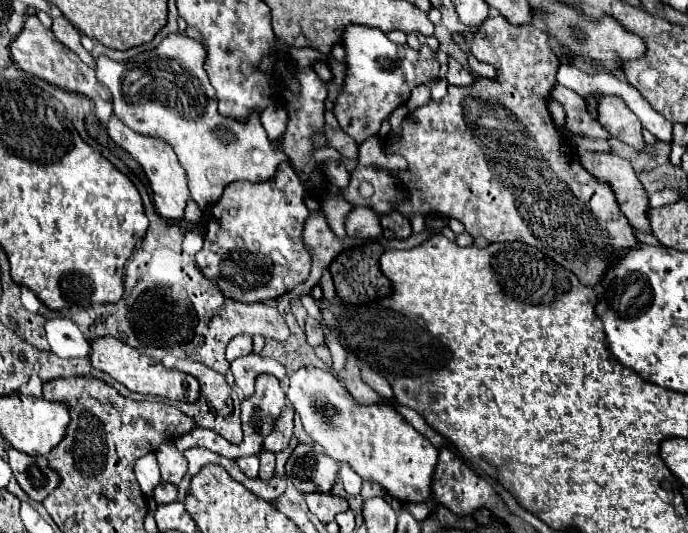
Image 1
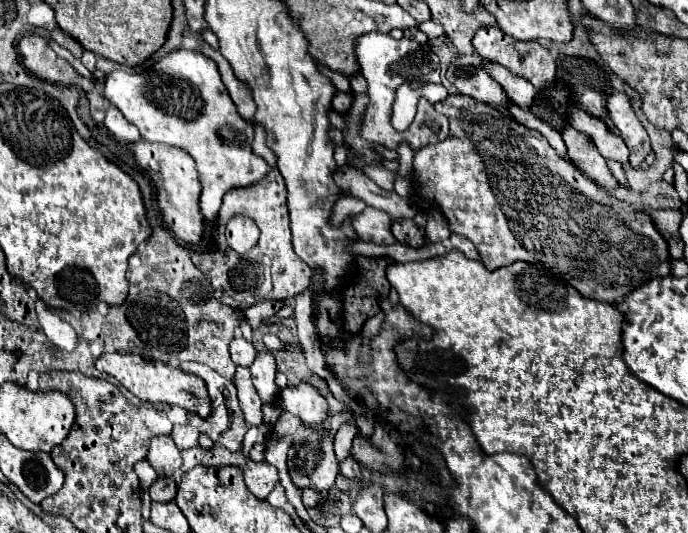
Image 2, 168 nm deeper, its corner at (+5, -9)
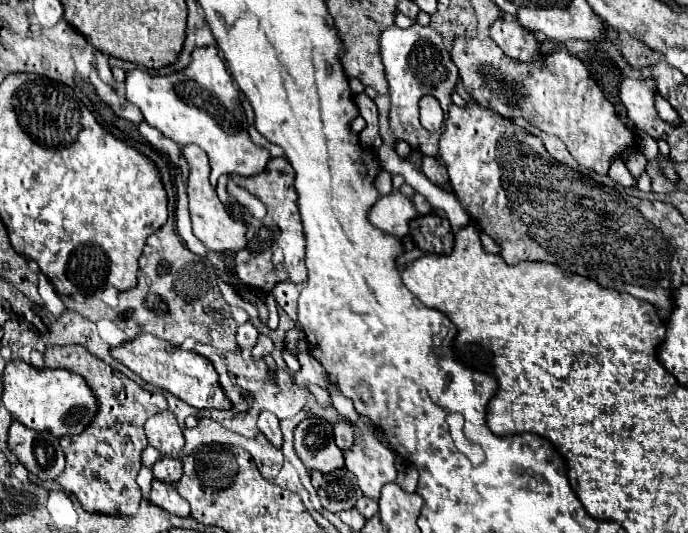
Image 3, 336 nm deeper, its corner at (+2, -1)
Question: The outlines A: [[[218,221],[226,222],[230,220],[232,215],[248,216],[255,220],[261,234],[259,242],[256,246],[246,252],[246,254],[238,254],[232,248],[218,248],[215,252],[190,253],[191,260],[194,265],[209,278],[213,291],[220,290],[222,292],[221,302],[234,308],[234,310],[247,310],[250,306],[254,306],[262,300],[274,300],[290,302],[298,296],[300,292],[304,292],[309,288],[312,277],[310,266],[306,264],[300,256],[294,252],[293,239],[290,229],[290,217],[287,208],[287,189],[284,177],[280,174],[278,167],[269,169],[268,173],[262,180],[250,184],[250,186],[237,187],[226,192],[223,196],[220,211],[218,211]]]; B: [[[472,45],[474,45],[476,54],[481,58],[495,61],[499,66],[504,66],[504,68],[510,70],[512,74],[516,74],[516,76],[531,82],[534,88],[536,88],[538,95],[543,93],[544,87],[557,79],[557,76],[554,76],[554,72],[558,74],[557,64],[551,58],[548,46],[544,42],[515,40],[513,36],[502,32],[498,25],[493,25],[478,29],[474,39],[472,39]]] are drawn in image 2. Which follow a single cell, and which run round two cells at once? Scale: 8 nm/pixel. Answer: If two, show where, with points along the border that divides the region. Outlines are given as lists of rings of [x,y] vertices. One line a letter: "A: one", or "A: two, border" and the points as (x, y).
A: one
B: one

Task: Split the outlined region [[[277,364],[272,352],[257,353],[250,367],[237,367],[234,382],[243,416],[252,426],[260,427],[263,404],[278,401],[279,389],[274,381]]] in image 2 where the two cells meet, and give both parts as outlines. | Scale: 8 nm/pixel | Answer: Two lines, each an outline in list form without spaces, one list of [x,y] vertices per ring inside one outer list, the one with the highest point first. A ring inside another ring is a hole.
[[[272,352],[257,353],[254,362],[249,367],[253,386],[260,395],[263,404],[278,401],[279,389],[274,381],[276,376],[277,364]]]
[[[237,367],[233,380],[236,385],[239,404],[243,410],[243,416],[252,426],[262,426],[264,424],[264,420],[262,420],[263,403],[255,386],[253,386],[249,367]]]

